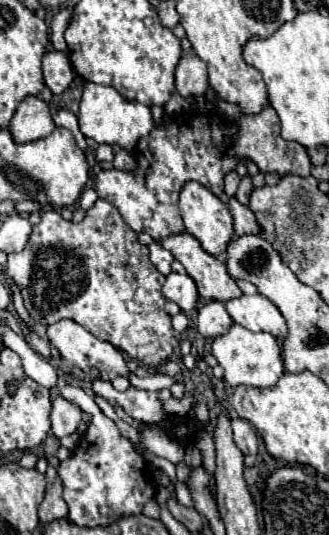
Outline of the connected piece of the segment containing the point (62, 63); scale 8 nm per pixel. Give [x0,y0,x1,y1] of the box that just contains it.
[41,50,75,94]

